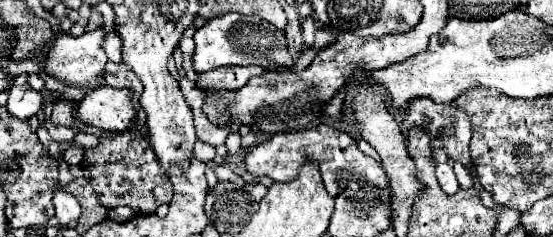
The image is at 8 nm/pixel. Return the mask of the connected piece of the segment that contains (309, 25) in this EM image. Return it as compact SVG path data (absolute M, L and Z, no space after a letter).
M308 17L302 22L302 34L303 39L309 48L311 48L315 41L315 33L317 31L317 25L312 17Z

